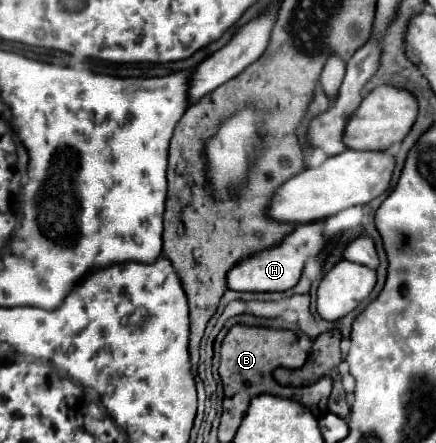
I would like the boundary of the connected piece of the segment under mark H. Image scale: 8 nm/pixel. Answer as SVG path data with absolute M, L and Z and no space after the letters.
M323 222L315 224L301 224L279 242L279 246L271 246L271 250L263 250L255 254L255 258L243 258L239 266L231 268L227 274L227 286L229 290L239 290L239 292L285 292L293 288L299 282L303 264L309 256L319 254L321 248L325 246L325 236L321 234Z

